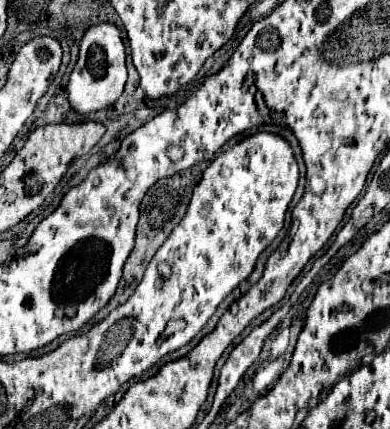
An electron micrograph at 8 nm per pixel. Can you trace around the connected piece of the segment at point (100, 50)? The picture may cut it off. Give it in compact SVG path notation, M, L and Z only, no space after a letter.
M100 23L90 27L80 41L78 61L74 65L74 71L70 73L68 101L72 109L80 115L106 109L114 105L116 99L122 95L124 83L126 83L126 65L124 65L124 43L120 29L112 23Z

